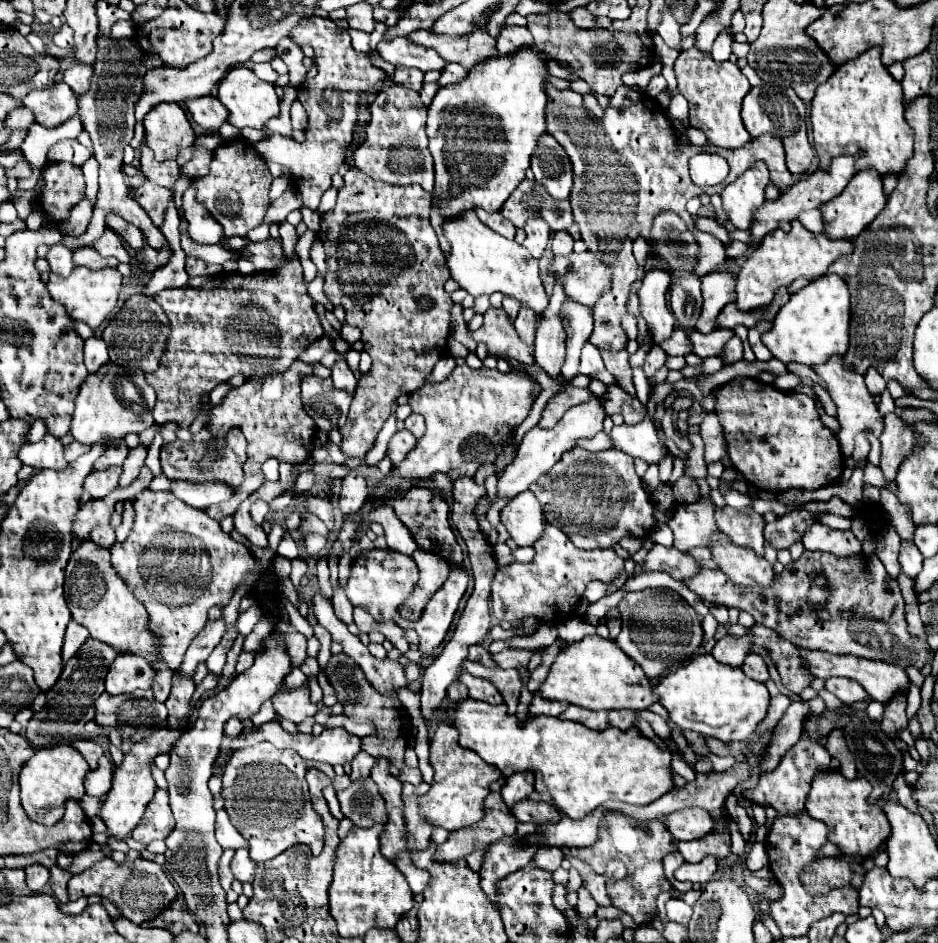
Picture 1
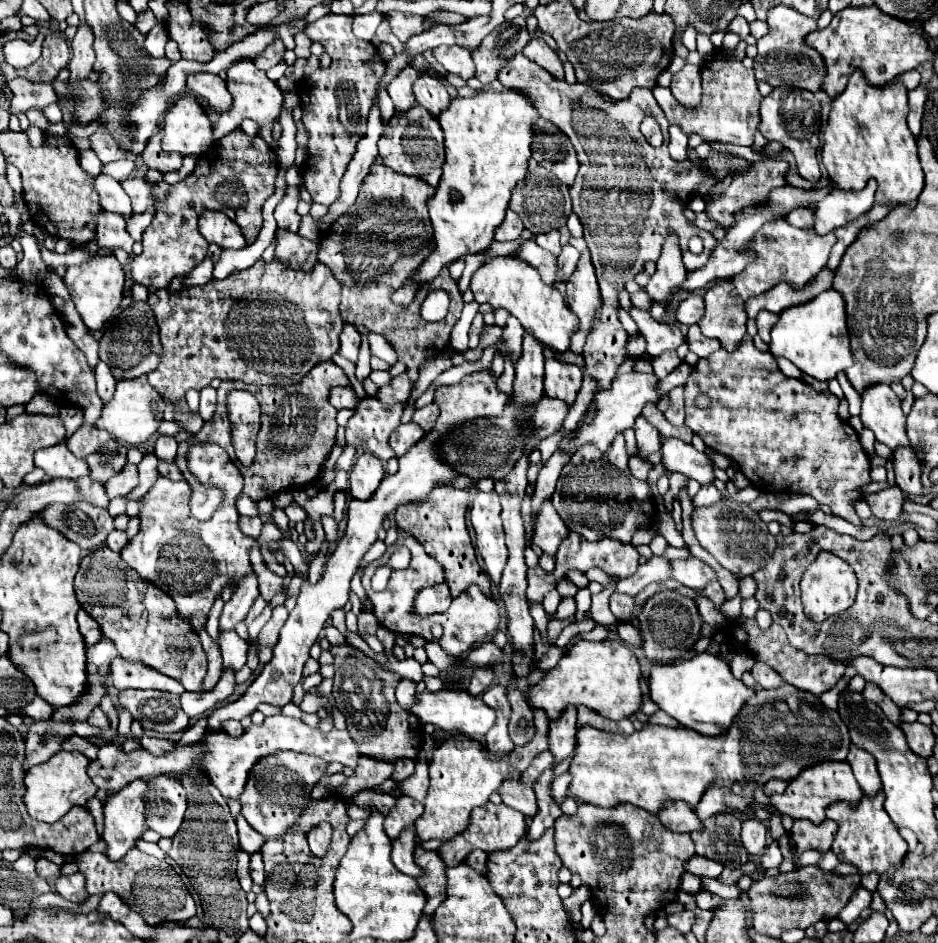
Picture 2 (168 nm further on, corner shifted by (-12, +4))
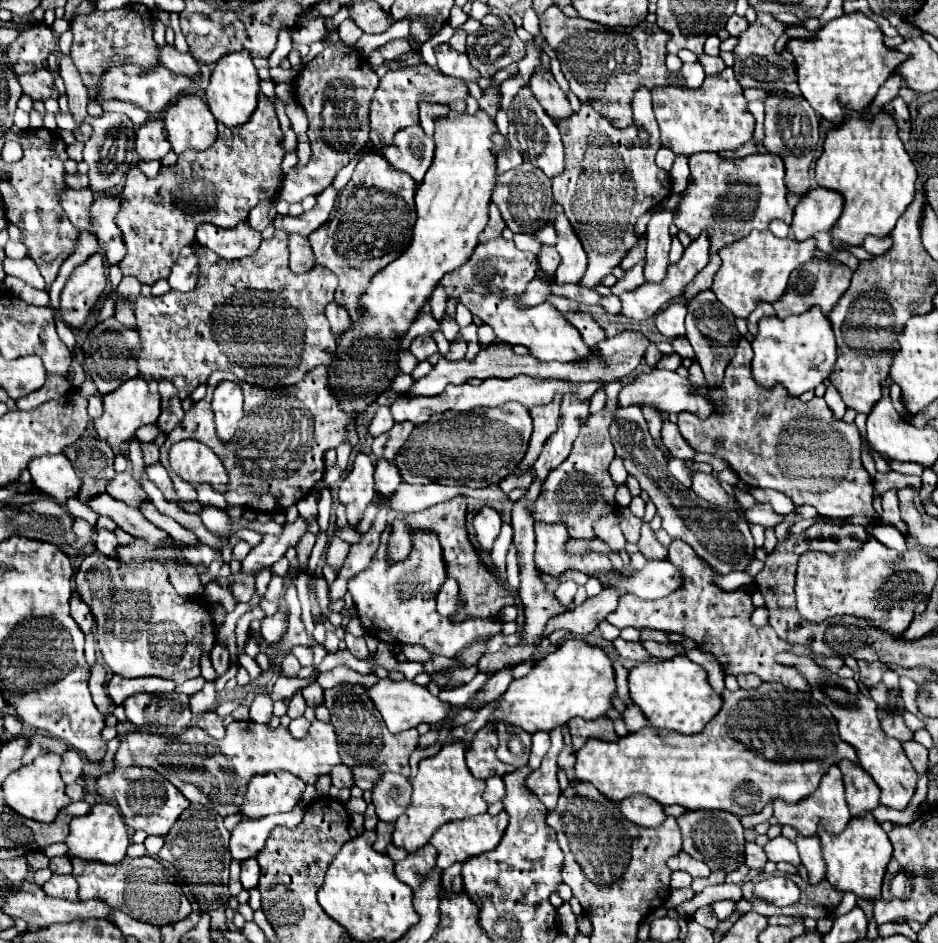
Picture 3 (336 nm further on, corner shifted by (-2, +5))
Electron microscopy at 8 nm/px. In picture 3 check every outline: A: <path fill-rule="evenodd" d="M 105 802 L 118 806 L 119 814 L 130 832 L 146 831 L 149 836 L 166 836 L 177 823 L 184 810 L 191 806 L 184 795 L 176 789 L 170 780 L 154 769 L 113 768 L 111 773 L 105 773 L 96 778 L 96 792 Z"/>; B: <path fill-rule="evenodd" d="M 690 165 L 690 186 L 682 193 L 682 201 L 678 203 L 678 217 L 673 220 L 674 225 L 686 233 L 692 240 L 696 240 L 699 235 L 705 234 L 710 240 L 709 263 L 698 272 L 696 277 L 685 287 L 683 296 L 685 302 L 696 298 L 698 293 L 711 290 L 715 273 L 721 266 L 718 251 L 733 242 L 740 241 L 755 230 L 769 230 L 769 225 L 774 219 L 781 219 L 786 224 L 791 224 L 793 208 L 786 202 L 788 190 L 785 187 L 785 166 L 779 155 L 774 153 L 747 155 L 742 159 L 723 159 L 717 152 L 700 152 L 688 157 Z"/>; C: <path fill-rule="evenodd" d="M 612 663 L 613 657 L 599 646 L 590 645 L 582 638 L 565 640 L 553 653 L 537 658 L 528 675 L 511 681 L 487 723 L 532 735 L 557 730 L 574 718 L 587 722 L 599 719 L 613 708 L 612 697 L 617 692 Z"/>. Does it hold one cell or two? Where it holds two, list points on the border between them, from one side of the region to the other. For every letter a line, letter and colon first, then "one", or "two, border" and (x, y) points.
A: one
B: one
C: one

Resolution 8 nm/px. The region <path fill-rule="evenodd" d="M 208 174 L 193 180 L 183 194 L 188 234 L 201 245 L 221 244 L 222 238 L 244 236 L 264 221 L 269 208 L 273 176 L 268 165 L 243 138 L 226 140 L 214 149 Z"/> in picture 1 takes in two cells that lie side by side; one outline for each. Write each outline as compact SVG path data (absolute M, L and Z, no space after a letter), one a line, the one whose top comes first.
M243 138L226 140L214 149L208 174L196 178L196 199L223 227L226 238L244 236L264 221L269 208L269 190L273 176L268 165Z
M191 182L183 194L183 216L188 222L190 238L201 245L221 244L225 237L223 227L196 199L196 184Z

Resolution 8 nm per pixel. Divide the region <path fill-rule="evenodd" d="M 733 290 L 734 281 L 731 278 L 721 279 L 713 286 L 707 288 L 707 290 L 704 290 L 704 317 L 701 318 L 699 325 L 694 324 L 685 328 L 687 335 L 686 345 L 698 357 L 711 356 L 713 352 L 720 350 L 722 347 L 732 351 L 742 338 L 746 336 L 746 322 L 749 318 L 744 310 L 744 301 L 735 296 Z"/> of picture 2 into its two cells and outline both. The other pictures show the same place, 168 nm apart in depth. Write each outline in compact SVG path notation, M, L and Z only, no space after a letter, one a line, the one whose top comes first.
M721 279L704 290L705 314L699 328L704 336L717 338L724 349L732 351L746 336L744 301L733 294L734 281Z
M694 324L685 328L685 332L687 335L687 347L700 358L711 356L713 352L723 347L717 338L704 336L700 331L699 325Z

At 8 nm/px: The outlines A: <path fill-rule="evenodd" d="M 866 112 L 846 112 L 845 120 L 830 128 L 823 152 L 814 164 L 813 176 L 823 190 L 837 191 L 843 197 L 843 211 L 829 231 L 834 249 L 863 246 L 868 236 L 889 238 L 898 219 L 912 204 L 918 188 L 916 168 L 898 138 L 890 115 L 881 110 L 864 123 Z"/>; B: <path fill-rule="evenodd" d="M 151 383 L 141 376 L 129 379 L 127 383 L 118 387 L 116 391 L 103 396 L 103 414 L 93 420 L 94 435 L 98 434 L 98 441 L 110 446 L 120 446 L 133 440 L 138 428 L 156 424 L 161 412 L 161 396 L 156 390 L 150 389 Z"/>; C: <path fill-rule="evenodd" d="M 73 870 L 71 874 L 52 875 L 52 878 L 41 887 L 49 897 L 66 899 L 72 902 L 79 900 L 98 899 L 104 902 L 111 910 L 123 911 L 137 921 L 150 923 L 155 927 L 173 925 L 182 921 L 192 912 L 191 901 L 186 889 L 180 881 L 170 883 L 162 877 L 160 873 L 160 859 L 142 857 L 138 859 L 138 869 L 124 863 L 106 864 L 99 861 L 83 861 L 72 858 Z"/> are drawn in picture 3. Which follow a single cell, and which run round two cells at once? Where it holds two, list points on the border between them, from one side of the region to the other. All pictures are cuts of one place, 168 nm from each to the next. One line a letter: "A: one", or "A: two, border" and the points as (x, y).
A: one
B: one
C: two, border (71, 874), (77, 882), (77, 896), (79, 899)

